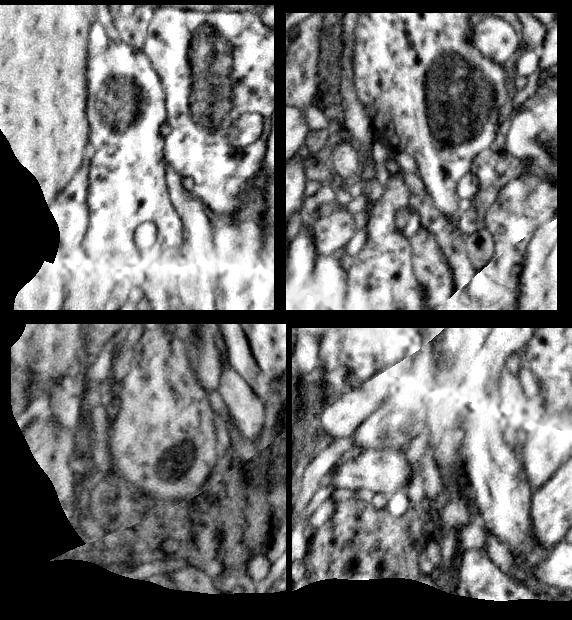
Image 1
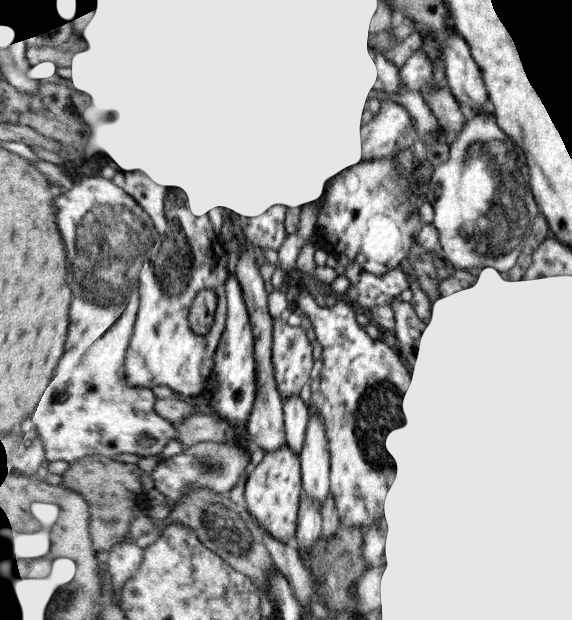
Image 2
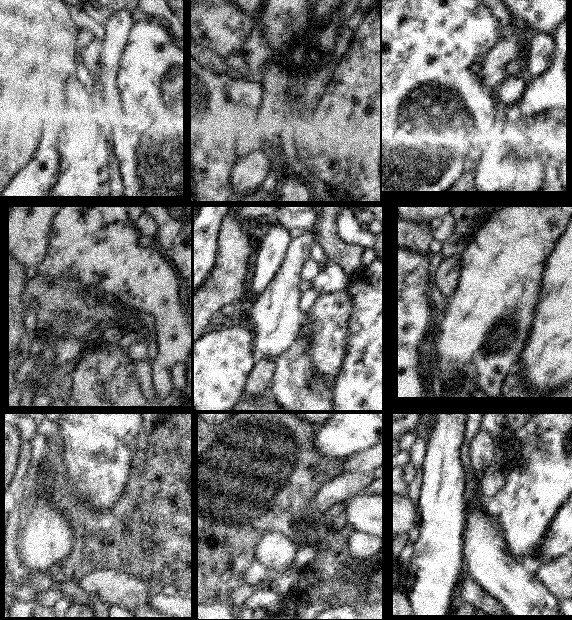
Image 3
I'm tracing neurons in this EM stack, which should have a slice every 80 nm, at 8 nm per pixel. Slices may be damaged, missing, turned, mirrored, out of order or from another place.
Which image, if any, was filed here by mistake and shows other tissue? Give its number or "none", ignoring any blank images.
none

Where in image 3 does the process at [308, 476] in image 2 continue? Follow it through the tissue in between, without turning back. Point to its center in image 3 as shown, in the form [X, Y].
[275, 314]

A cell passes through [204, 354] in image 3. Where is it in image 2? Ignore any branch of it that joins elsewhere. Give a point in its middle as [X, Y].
[273, 488]

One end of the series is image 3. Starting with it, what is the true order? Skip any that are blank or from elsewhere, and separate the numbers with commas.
3, 1, 2

